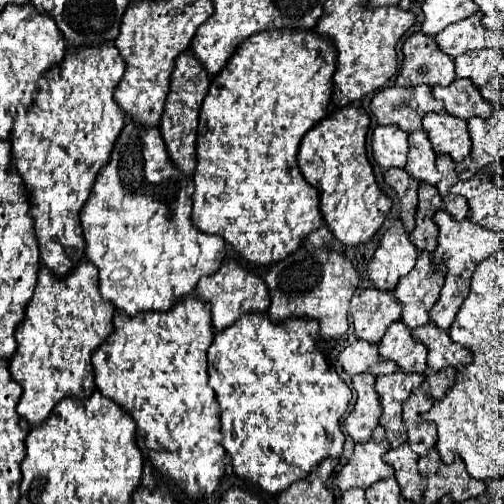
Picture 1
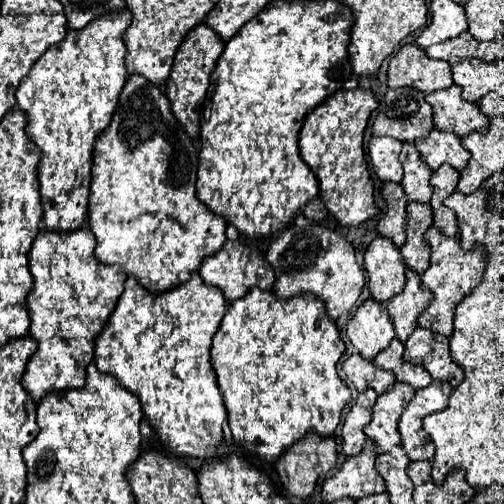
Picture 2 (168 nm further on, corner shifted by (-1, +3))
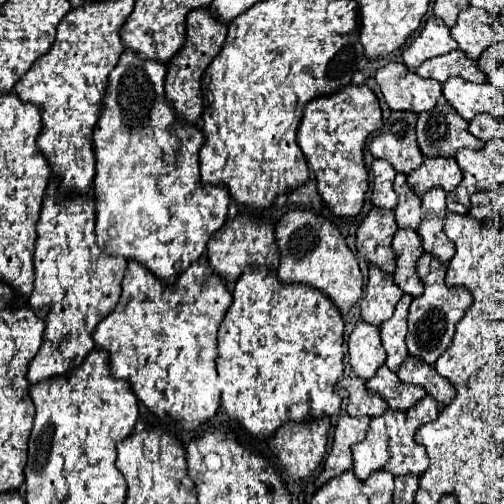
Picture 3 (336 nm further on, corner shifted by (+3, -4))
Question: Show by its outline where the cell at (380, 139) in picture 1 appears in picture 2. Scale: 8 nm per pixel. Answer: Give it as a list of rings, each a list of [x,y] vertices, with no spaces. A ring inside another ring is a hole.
[[[387,136],[383,138],[371,138],[369,142],[369,158],[373,172],[381,182],[401,182],[403,168],[399,162],[401,152],[399,140],[391,140]]]

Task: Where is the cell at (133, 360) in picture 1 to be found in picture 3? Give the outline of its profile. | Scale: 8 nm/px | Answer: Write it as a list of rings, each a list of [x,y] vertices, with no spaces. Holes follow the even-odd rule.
[[[207,257],[195,261],[173,287],[167,287],[143,265],[129,263],[123,283],[121,299],[111,315],[107,315],[95,329],[93,341],[99,349],[109,353],[109,371],[115,379],[123,379],[131,385],[135,397],[161,421],[171,419],[177,429],[197,431],[209,423],[219,409],[221,393],[217,387],[217,333],[231,305],[231,291],[223,287],[223,281],[211,271]]]

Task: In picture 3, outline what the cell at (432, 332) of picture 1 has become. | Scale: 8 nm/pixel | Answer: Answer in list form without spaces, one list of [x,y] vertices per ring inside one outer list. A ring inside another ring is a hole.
[[[407,357],[399,371],[397,377],[403,383],[413,383],[413,385],[421,385],[427,395],[435,397],[441,405],[447,405],[455,399],[455,387],[451,383],[447,383],[447,379],[443,379],[433,365],[423,363],[423,359],[415,359],[415,357]]]

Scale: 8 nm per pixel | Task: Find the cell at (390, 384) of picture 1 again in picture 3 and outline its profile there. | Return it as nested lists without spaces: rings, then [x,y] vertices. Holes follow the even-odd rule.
[[[379,415],[371,419],[367,437],[353,447],[353,469],[355,475],[365,481],[373,471],[381,469],[389,459],[389,433],[387,419]]]

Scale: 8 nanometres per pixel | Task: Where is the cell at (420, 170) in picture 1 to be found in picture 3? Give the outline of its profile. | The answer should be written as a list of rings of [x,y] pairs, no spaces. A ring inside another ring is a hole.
[[[397,173],[393,189],[395,189],[397,199],[399,199],[399,205],[395,209],[397,225],[417,229],[421,223],[421,215],[423,215],[421,197],[415,195],[415,191],[411,191],[411,187],[407,187],[407,177],[403,173]]]

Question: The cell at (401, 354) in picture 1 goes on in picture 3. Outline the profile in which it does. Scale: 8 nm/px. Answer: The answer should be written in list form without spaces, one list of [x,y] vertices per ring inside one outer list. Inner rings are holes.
[[[381,365],[377,369],[377,375],[373,375],[367,381],[367,389],[379,393],[391,409],[401,409],[401,411],[413,407],[419,399],[427,395],[423,387],[411,387],[409,383],[399,381],[399,377],[387,365]]]

